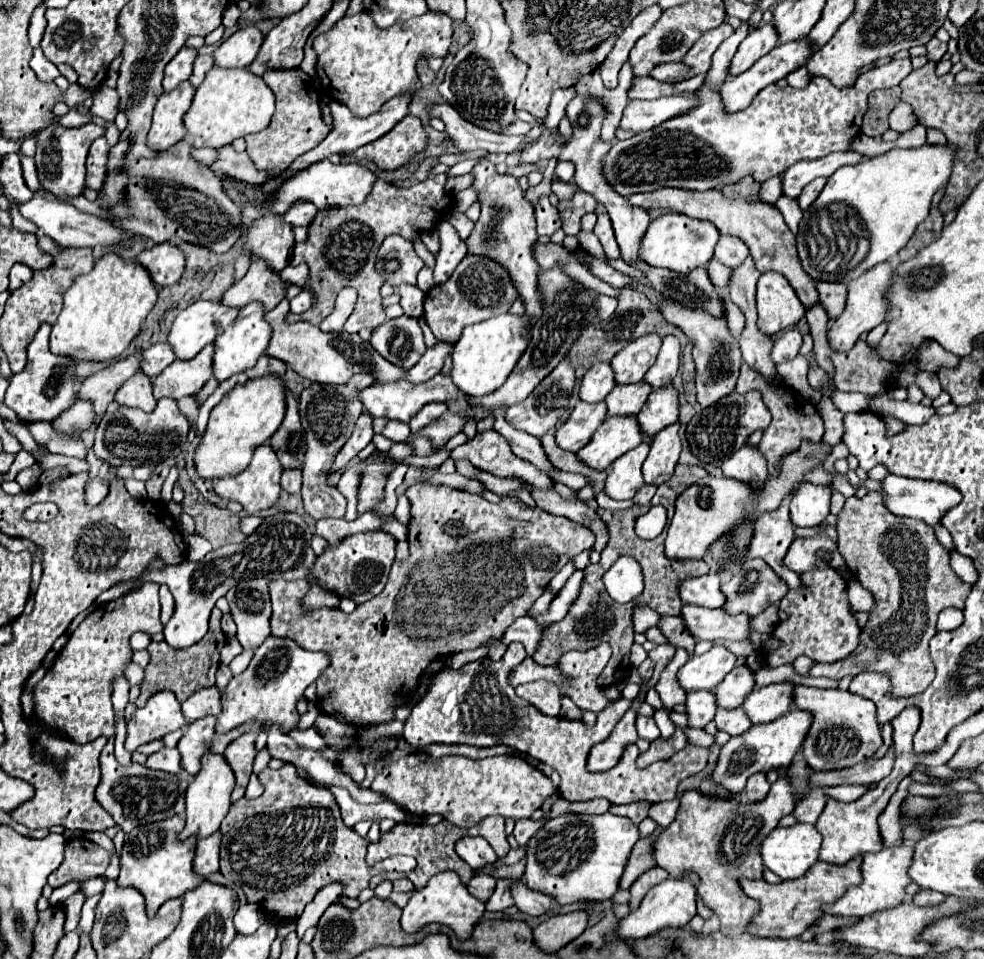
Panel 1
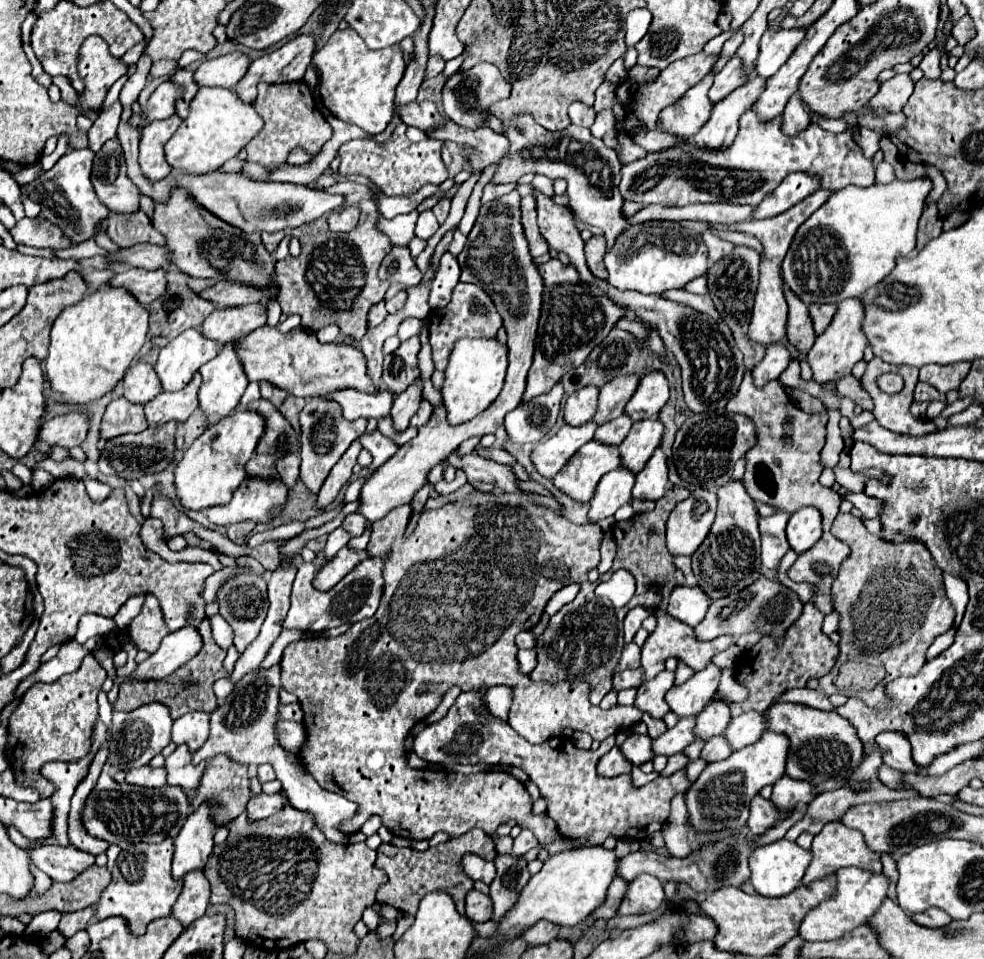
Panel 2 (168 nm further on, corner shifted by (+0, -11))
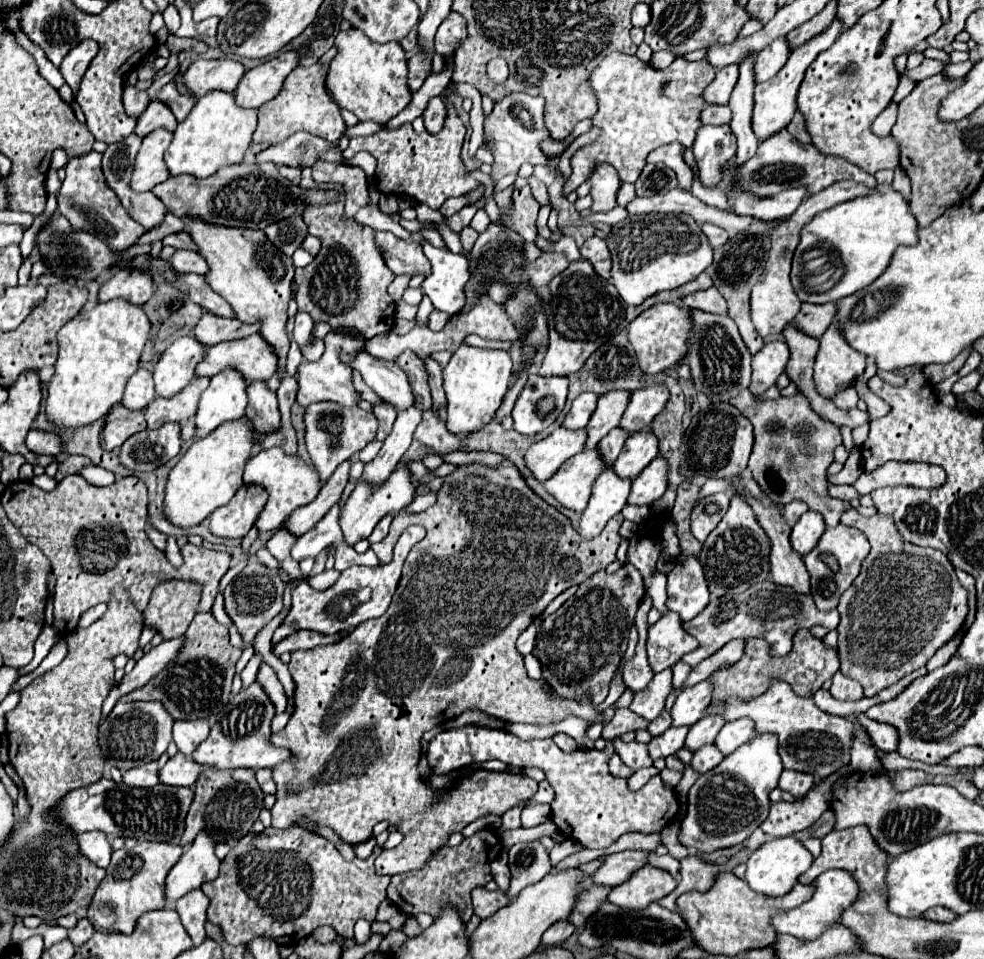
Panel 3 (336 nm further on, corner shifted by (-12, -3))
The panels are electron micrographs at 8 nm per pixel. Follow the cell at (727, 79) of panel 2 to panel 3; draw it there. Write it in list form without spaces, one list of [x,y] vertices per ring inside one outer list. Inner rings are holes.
[[[724,66],[724,70],[718,70],[716,78],[704,90],[704,100],[708,104],[728,104],[736,82],[738,82],[738,66]]]

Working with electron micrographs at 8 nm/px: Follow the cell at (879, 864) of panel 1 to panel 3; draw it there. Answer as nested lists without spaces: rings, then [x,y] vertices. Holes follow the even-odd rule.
[[[828,870],[828,872],[820,874],[814,882],[816,882],[816,892],[814,892],[814,896],[808,902],[804,902],[802,906],[798,906],[794,910],[776,914],[772,918],[772,926],[776,928],[778,934],[790,934],[790,936],[804,938],[804,940],[818,938],[824,930],[828,930],[828,926],[836,926],[838,924],[842,912],[848,906],[852,906],[852,902],[856,902],[858,894],[860,894],[858,882],[846,870]]]

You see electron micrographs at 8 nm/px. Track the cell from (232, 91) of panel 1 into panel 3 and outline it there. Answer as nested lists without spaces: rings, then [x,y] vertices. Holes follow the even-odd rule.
[[[212,90],[196,100],[188,118],[174,130],[174,140],[164,154],[166,166],[172,176],[192,174],[196,178],[208,178],[220,168],[238,164],[244,158],[256,126],[258,110],[240,108],[232,92]]]

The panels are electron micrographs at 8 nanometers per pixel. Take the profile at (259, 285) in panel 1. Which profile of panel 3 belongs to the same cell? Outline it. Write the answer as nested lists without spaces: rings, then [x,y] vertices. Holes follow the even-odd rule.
[[[204,314],[200,318],[200,322],[196,324],[194,336],[206,344],[206,346],[214,346],[218,342],[226,342],[226,340],[236,340],[236,338],[246,338],[254,332],[260,330],[260,322],[254,324],[244,324],[240,322],[236,316],[234,318],[216,318],[216,314]]]

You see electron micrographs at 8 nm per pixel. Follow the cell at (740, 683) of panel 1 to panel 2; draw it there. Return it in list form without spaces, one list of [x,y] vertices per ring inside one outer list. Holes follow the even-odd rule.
[[[714,700],[696,716],[694,736],[700,740],[720,736],[724,732],[724,726],[728,726],[728,722],[730,722],[730,708],[724,702]]]

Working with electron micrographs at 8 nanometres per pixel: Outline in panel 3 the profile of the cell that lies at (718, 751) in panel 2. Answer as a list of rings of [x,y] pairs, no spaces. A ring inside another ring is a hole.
[[[708,744],[708,746],[702,746],[700,750],[694,752],[690,766],[704,774],[704,772],[712,770],[714,766],[718,766],[722,758],[724,758],[724,754],[720,754],[720,750],[716,750],[716,744]]]

